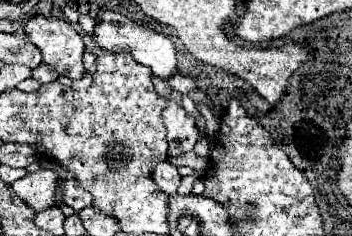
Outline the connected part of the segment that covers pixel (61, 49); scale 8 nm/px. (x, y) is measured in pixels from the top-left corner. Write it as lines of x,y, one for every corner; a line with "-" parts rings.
35,16
25,26
27,38
41,50
43,62
55,72
75,80
85,74
81,56
85,52
81,36
61,18

